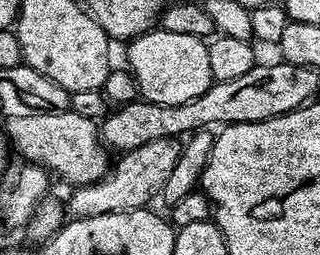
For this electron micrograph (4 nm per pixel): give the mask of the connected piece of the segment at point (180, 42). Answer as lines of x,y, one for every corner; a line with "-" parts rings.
161,28
149,30
129,43
126,58
128,69
134,75
138,93
145,101
156,104
188,104
196,96
204,96
214,81
212,67
208,65
208,45
196,36
168,32

